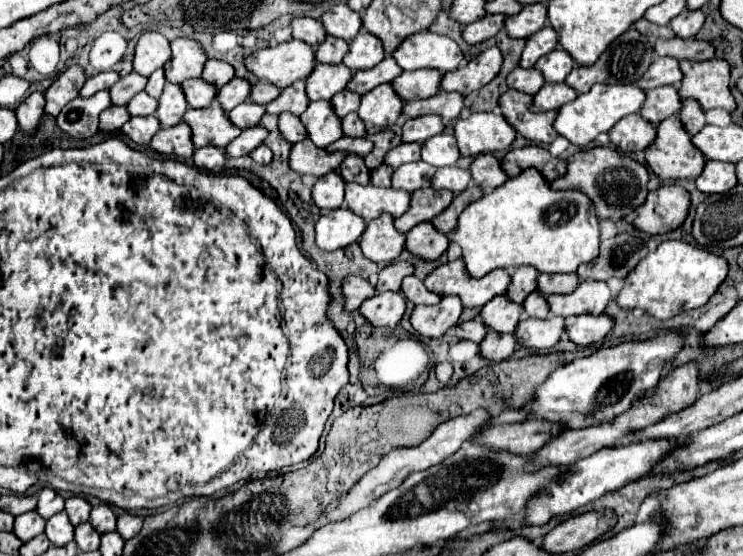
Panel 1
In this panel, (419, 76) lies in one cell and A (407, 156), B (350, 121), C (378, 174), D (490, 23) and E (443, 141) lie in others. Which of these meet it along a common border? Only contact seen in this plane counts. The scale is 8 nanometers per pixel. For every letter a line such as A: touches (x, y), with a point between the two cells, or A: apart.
A: apart
B: apart
C: apart
D: apart
E: apart

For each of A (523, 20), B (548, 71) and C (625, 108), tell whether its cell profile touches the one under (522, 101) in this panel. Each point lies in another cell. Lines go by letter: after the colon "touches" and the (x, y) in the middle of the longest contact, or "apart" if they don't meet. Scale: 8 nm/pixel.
A: apart
B: apart
C: touches (553, 125)

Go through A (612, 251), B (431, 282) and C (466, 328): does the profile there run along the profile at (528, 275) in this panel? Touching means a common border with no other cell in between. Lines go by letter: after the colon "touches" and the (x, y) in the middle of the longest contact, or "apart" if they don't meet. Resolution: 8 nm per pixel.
A: apart
B: touches (508, 282)
C: apart

